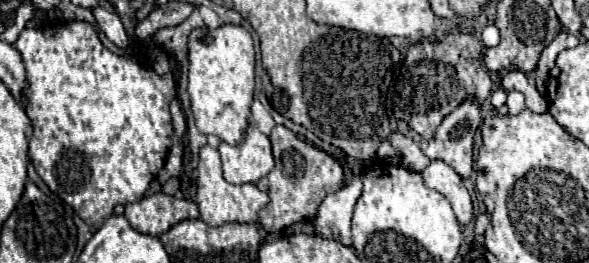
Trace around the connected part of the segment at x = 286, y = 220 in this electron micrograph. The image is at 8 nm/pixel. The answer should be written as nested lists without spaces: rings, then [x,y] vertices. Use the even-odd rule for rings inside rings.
[[[276,126],[272,130],[270,142],[276,166],[268,176],[260,178],[256,186],[260,190],[266,190],[266,194],[270,196],[270,202],[260,210],[260,226],[266,232],[278,232],[286,226],[292,226],[294,222],[312,220],[324,196],[336,192],[342,186],[344,172],[332,156],[298,140],[296,134],[284,126]]]

